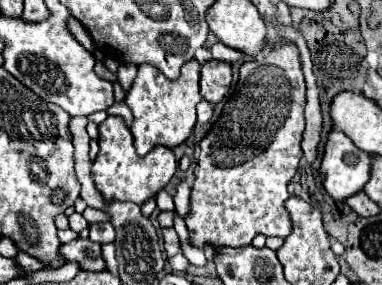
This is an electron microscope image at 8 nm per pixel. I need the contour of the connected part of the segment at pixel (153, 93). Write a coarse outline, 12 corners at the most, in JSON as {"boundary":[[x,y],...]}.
{"boundary":[[199,61],[171,81],[139,65],[127,93],[135,149],[177,147],[195,125]]}

